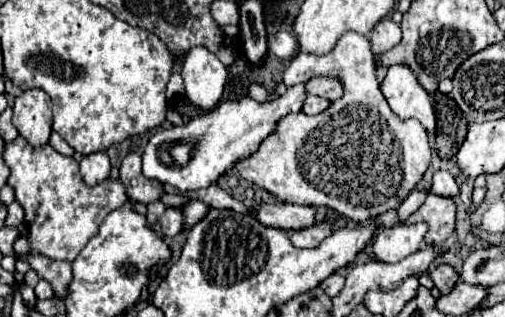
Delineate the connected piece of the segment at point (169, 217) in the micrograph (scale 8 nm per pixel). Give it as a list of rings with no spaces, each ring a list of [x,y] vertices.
[[[170,207],[160,217],[160,227],[162,227],[162,235],[174,237],[184,229],[184,215],[180,211],[176,211],[174,207]]]

